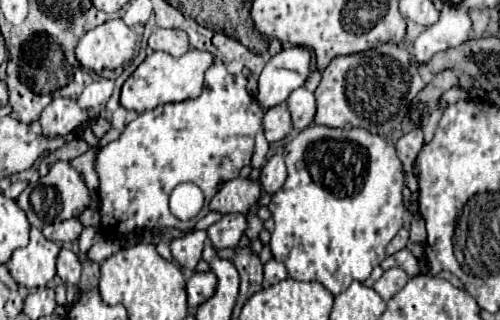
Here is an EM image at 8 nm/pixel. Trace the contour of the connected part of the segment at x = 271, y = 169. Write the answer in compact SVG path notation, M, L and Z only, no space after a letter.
M274 154L272 158L266 160L264 168L262 168L262 174L260 174L260 184L262 184L262 190L268 192L268 194L274 194L282 188L286 180L286 164L284 164L284 158L280 154Z

